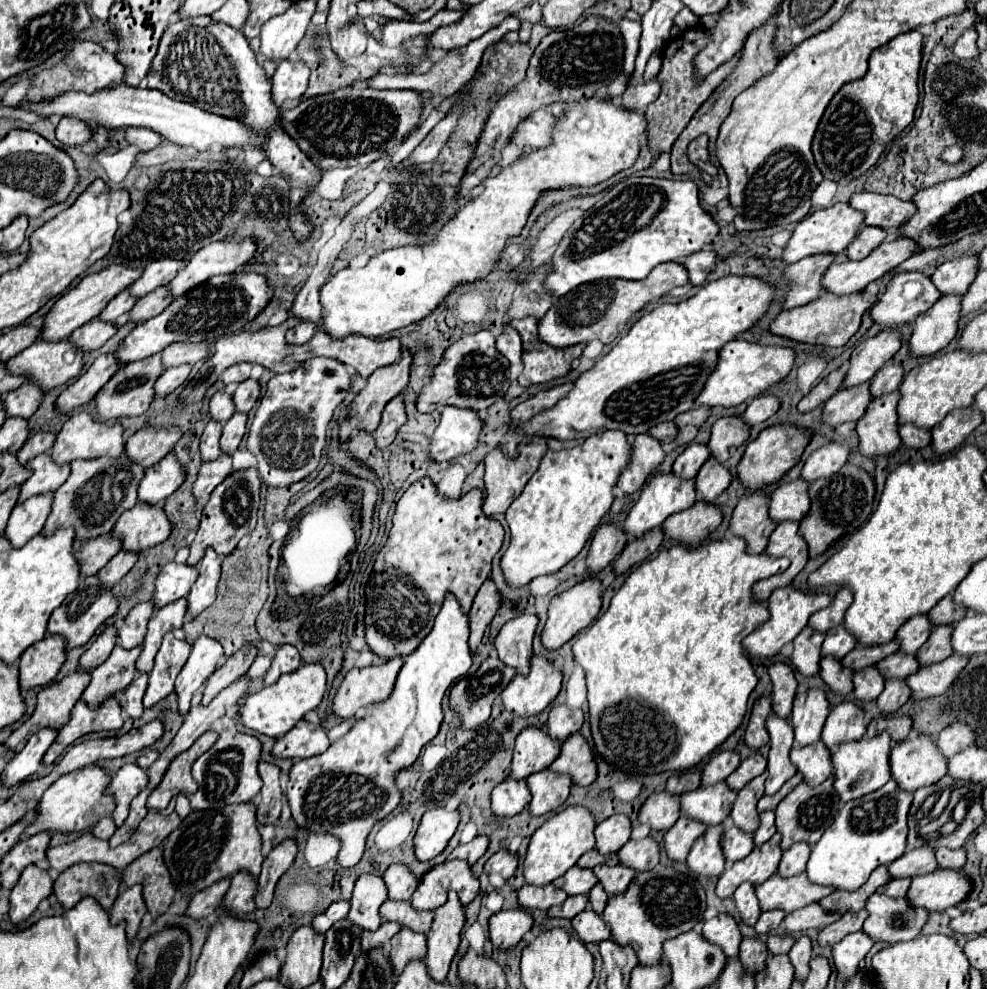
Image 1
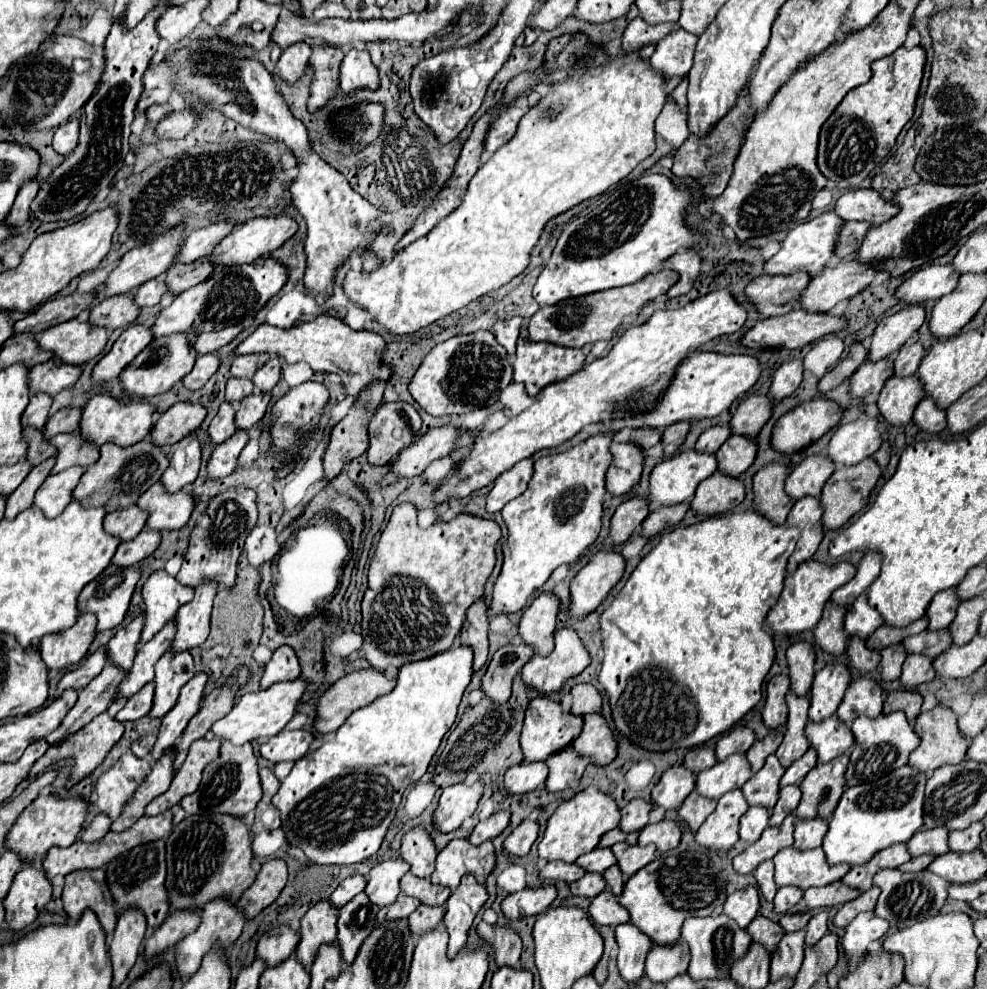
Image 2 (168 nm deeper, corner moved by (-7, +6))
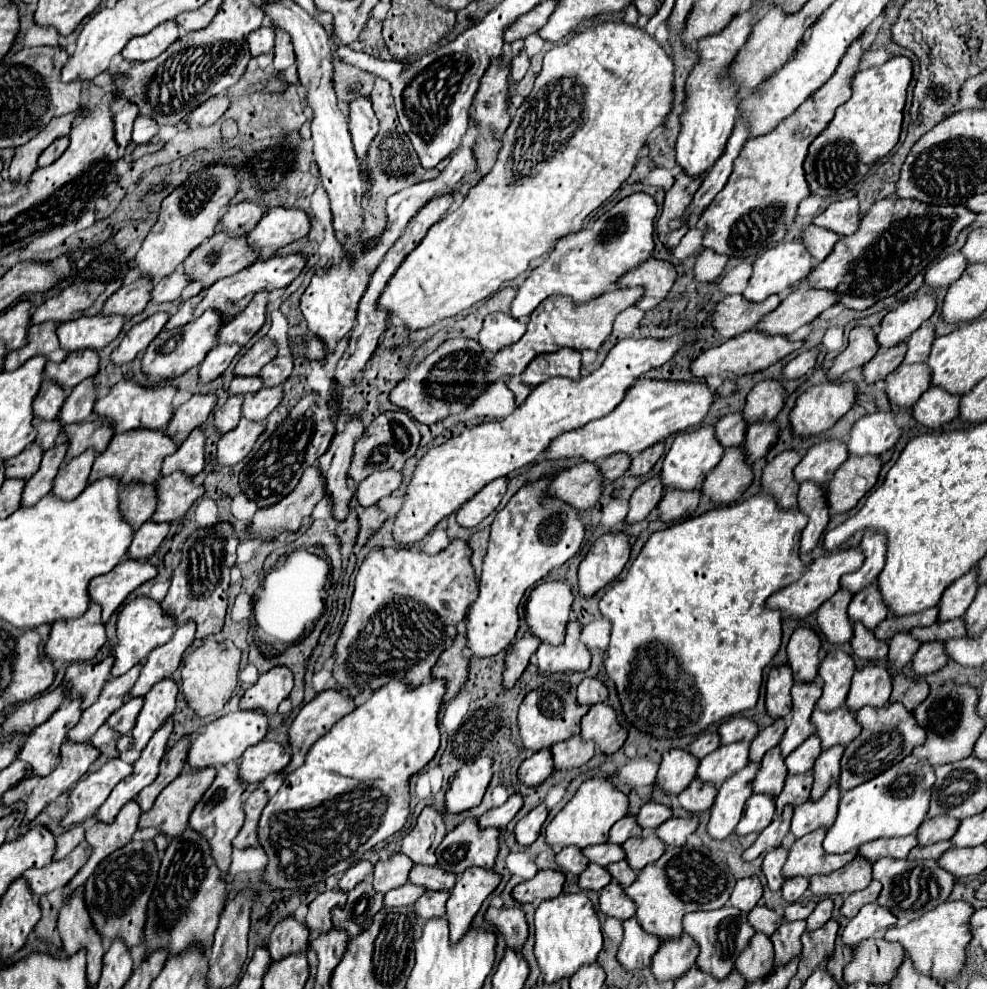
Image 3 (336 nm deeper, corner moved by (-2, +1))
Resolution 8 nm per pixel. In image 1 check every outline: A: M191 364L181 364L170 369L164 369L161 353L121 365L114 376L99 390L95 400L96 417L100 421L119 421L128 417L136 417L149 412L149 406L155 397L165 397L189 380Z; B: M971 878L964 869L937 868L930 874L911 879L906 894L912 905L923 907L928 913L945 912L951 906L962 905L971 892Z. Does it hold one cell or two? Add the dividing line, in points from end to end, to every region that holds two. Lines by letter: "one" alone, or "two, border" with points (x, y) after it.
A: two, border (165, 369), (154, 382), (153, 390), (156, 395)
B: one

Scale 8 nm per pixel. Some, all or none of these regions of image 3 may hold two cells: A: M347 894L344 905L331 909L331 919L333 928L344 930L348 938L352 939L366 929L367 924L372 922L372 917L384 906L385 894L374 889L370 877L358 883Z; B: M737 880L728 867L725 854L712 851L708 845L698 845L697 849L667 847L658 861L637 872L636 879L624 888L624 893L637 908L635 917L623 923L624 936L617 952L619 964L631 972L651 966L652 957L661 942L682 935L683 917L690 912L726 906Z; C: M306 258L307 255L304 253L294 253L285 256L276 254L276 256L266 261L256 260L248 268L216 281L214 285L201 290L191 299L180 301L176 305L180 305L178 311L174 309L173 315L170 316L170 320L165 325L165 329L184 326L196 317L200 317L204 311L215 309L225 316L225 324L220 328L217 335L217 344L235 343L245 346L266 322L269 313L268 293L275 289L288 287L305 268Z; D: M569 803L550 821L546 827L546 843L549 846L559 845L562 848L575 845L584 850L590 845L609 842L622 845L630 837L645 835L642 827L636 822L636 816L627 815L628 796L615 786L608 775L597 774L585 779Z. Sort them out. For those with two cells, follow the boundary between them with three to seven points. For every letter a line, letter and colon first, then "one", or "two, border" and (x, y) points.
A: one
B: two, border (635, 915), (639, 925), (647, 932), (652, 932), (661, 941)
C: two, border (268, 292), (266, 290), (259, 291), (243, 310), (231, 320), (225, 322)
D: two, border (626, 813), (609, 829), (608, 841)

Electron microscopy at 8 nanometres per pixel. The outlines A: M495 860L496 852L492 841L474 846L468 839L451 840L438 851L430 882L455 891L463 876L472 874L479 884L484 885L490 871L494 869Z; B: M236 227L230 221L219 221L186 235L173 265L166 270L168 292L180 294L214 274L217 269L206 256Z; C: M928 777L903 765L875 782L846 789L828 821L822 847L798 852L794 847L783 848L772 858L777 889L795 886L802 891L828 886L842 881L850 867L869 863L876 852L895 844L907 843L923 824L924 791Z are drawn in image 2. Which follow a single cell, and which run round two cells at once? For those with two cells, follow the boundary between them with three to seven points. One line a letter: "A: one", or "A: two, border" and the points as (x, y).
A: one
B: two, border (205, 258), (202, 257), (189, 263), (174, 263)
C: two, border (822, 847), (821, 849), (828, 863), (846, 863), (850, 866)

